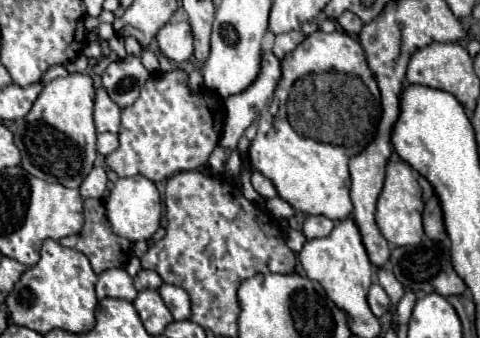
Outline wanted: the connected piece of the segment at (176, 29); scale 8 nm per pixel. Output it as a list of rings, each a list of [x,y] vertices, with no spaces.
[[[168,22],[158,30],[156,40],[160,52],[172,62],[186,62],[194,52],[188,22]]]

